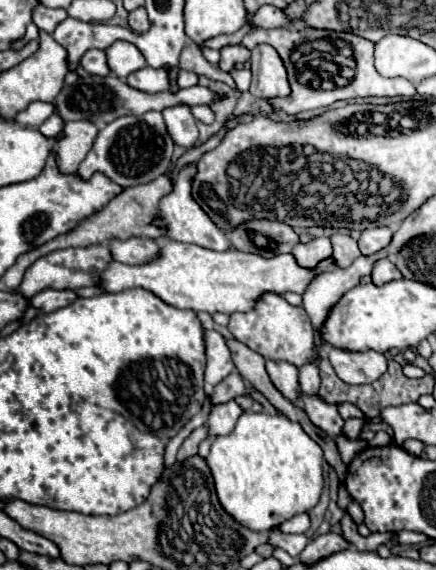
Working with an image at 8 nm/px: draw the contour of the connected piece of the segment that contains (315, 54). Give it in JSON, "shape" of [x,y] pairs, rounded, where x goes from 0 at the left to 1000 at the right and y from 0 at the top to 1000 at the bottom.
{"shape":[[[690,46],[681,53],[594,49],[585,56],[571,56],[553,70],[553,81],[580,88],[580,81],[599,74],[626,81],[658,119],[667,165],[654,172],[612,172],[617,186],[654,200],[686,200],[700,193],[755,186],[773,175],[805,175],[833,168],[947,168],[952,165],[947,144],[929,137],[883,137],[865,130],[856,116],[856,74],[819,60],[736,53],[736,49],[727,53],[713,46]]]}

